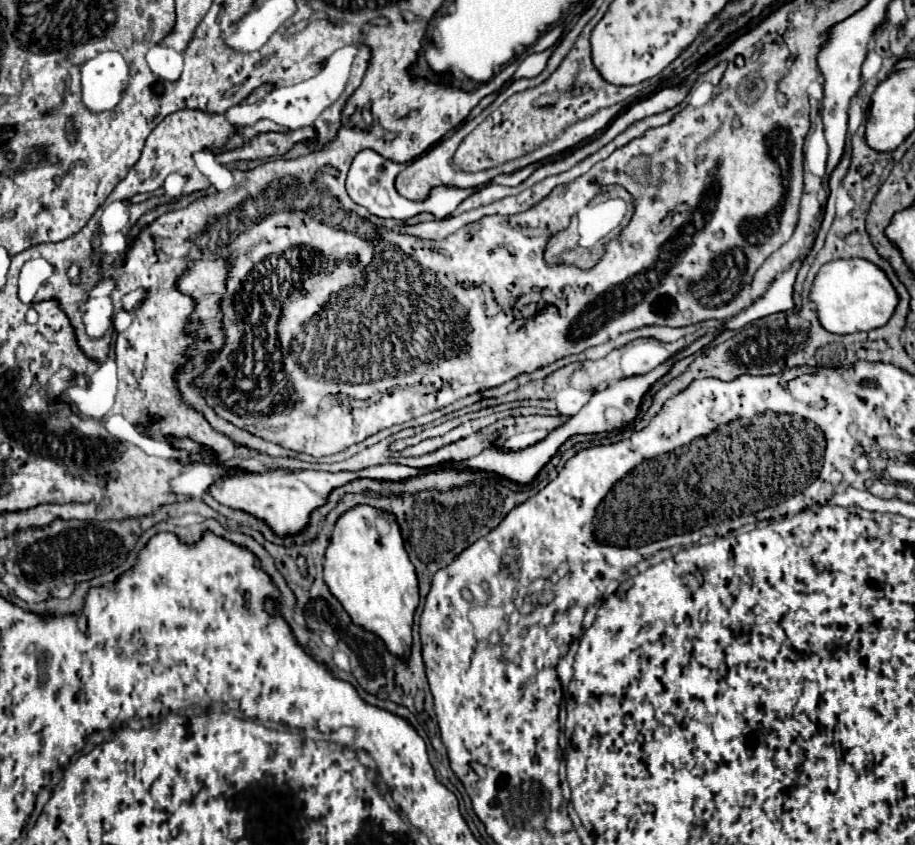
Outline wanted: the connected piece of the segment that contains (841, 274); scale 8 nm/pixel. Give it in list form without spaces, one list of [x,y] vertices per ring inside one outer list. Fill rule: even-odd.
[[[847,258],[831,260],[819,270],[813,282],[811,300],[817,308],[823,328],[833,334],[853,334],[885,326],[899,304],[899,294],[889,282],[887,274],[873,262],[865,258]]]

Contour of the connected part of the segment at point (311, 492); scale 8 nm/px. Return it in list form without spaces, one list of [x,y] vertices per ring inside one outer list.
[[[387,464],[387,466],[371,466],[367,470],[357,470],[357,472],[337,472],[337,474],[329,474],[329,472],[313,472],[313,470],[301,470],[301,472],[263,472],[263,474],[247,474],[247,476],[239,476],[229,472],[229,476],[221,482],[215,482],[211,486],[211,496],[233,508],[233,510],[243,510],[251,516],[255,516],[257,520],[265,522],[275,536],[285,538],[285,536],[297,536],[301,532],[305,532],[311,514],[323,506],[331,494],[331,490],[357,480],[357,478],[373,478],[373,480],[381,480],[381,482],[403,482],[407,478],[415,478],[415,476],[423,476],[429,470],[419,470],[419,468],[409,468],[409,466],[401,466],[401,464]]]

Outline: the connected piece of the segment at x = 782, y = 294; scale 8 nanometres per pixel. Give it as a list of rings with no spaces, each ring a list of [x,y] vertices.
[[[793,264],[769,286],[769,290],[765,292],[765,296],[761,300],[757,300],[749,310],[745,310],[741,314],[741,324],[733,324],[733,330],[743,328],[745,324],[759,320],[763,316],[795,308],[795,302],[793,302],[795,276],[797,276],[797,270],[795,270],[795,264]]]

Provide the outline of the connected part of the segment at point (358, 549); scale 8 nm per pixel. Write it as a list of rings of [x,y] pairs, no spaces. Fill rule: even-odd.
[[[357,506],[345,512],[333,528],[323,568],[329,592],[341,602],[351,622],[379,636],[387,650],[403,660],[413,646],[411,628],[419,604],[419,590],[395,518],[371,506]]]

